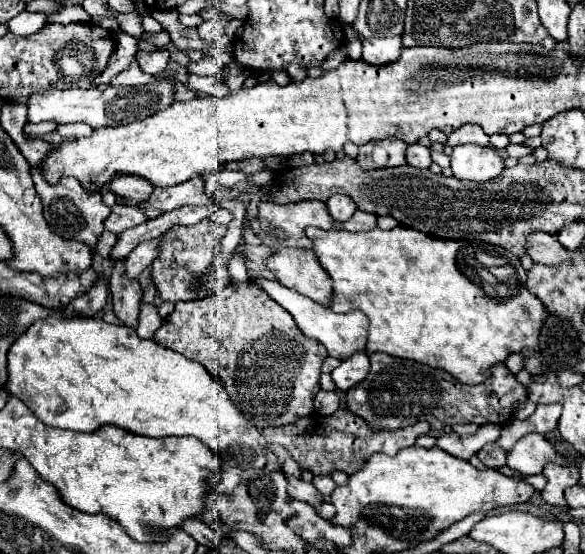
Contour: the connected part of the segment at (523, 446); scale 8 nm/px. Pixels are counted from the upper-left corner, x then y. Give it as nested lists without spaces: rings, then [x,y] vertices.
[[[529,433],[521,437],[507,455],[507,465],[515,471],[521,471],[523,475],[541,473],[549,461],[565,463],[559,459],[557,451],[549,445],[549,441],[539,433]]]

